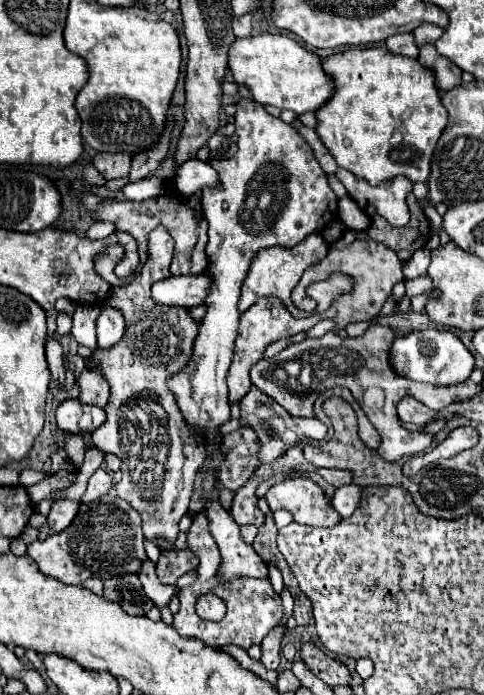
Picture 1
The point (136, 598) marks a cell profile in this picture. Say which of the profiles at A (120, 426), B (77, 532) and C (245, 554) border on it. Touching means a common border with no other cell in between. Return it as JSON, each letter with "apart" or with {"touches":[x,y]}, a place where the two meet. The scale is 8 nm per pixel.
{"A":"apart","B":{"touches":[120,575]},"C":"apart"}

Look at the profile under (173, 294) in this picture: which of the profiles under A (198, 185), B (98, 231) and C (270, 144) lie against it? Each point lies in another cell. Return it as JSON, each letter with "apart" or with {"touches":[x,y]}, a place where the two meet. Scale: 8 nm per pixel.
{"A":"apart","B":"apart","C":{"touches":[208,287]}}

